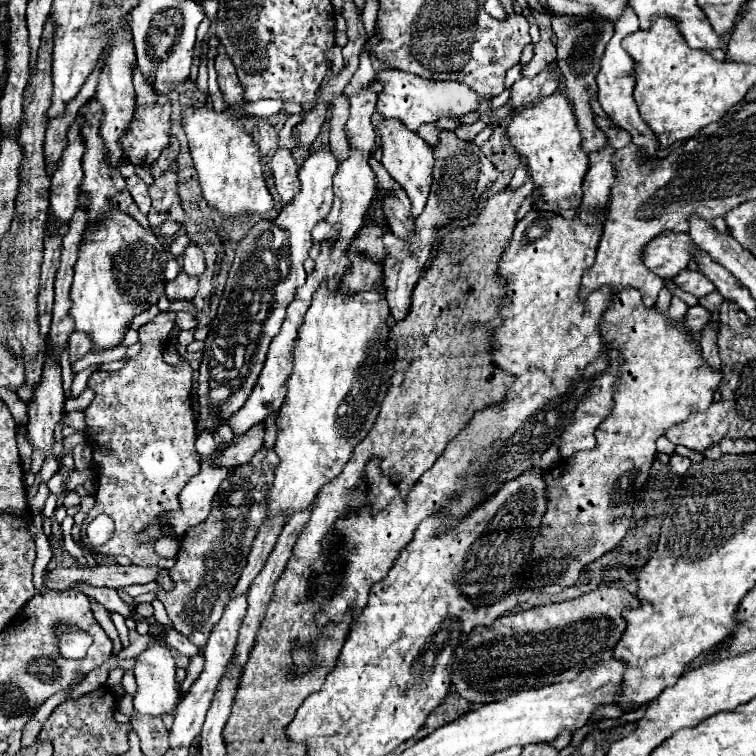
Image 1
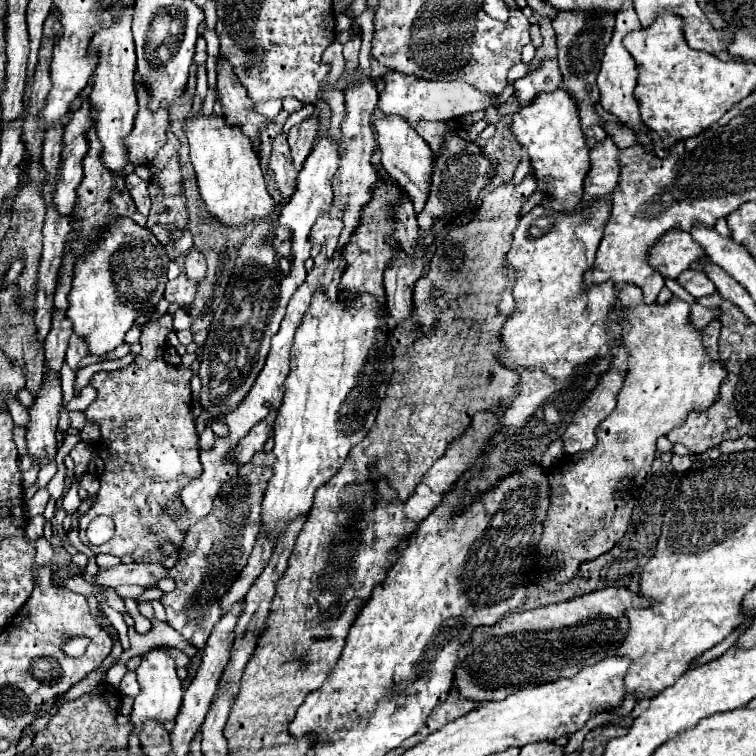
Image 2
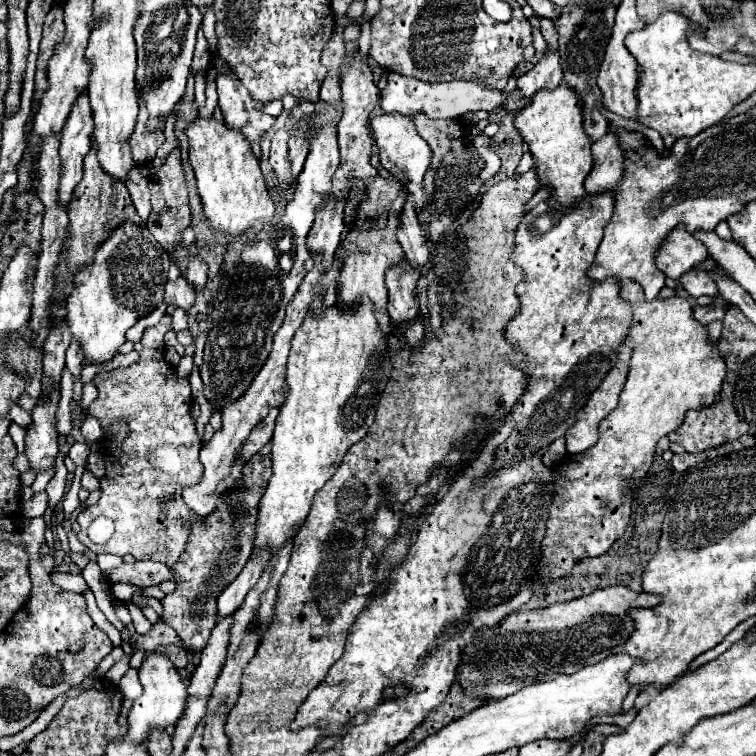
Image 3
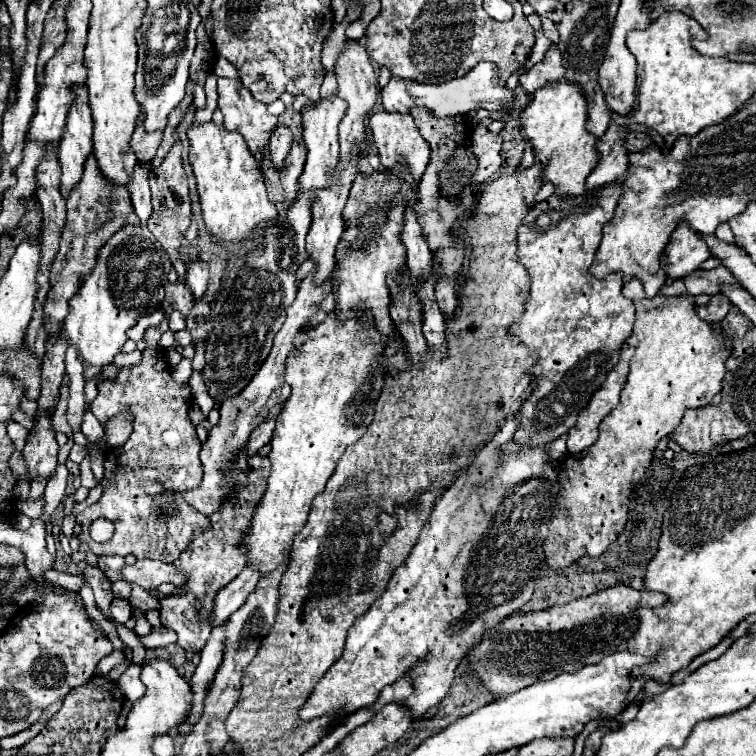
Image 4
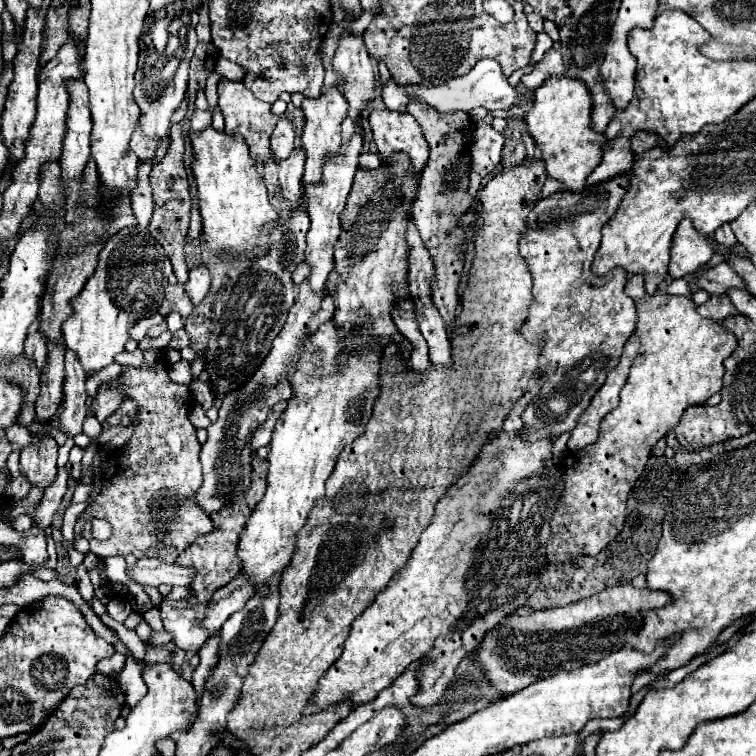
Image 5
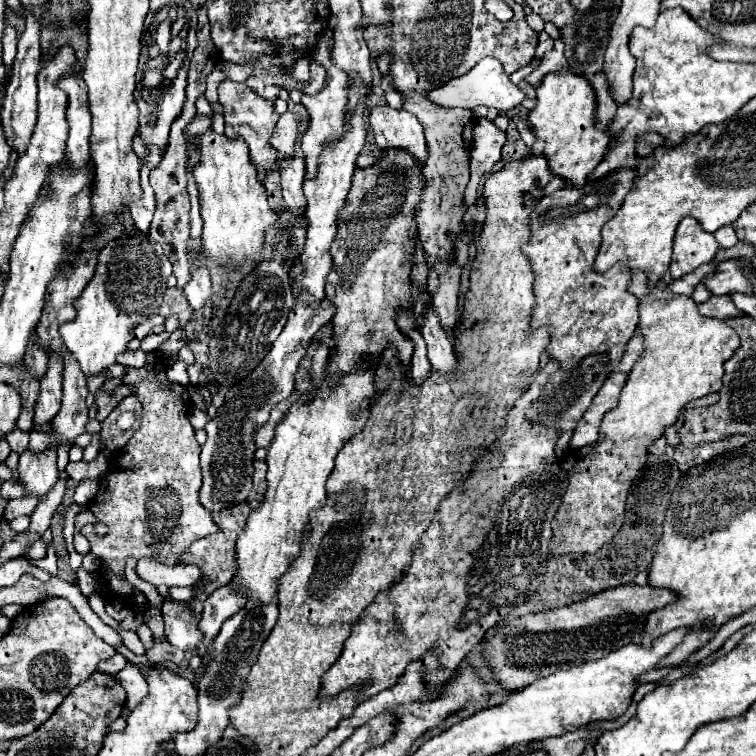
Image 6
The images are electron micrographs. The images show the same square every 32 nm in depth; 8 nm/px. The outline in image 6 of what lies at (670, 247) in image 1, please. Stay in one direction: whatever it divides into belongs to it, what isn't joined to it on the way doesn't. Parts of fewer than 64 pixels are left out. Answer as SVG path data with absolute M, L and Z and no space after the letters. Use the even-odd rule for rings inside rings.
M684 218L674 236L674 250L672 250L672 262L670 262L670 274L672 278L682 278L684 274L696 270L700 264L708 264L720 244L716 238L700 228L700 224L694 218Z

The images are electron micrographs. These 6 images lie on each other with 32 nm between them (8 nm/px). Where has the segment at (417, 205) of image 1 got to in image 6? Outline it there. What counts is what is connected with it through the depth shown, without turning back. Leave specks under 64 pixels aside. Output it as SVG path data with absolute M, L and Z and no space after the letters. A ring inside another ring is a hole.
M384 104L372 108L368 120L374 132L374 140L382 152L390 148L402 148L414 156L416 166L422 166L428 156L428 150L424 128L416 120L416 116L406 110L394 110Z

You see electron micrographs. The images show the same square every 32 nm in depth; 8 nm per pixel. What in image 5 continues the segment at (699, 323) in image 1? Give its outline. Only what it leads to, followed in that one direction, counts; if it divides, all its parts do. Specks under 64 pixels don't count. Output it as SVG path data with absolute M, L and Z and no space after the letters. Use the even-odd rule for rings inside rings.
M716 294L706 304L698 306L698 314L700 316L716 320L716 322L722 322L732 312L734 312L734 304L728 300L726 294Z

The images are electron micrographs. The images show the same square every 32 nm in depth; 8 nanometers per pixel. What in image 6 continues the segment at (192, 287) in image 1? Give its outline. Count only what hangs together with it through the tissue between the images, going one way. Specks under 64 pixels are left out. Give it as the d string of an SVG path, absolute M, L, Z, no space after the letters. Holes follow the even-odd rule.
M168 288L164 292L164 304L160 306L160 316L166 318L170 314L176 314L180 318L182 328L192 316L192 308L190 308L188 300L184 300L184 292L180 288Z

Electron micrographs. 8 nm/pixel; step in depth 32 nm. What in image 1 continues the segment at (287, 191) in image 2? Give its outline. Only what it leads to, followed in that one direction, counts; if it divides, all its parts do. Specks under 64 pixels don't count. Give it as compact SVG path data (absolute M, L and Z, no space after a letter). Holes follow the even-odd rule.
M278 148L278 152L270 160L270 170L274 176L274 184L278 194L282 196L284 206L290 204L300 192L300 180L298 180L298 164L294 162L292 154L284 148Z

